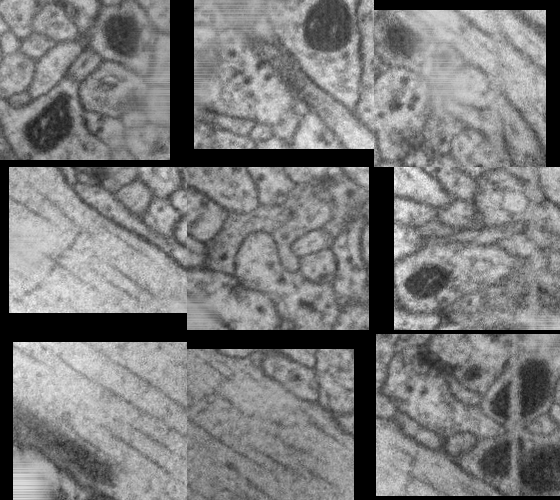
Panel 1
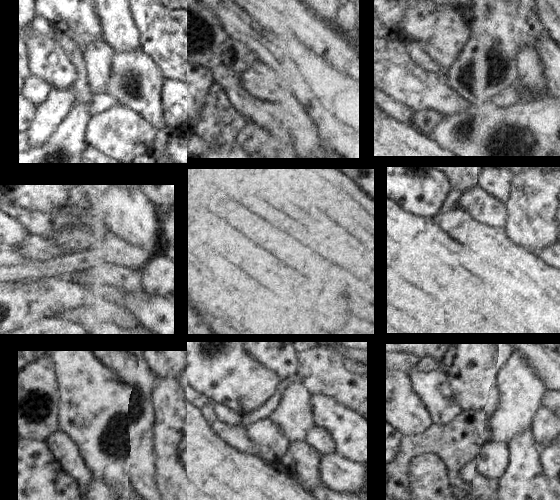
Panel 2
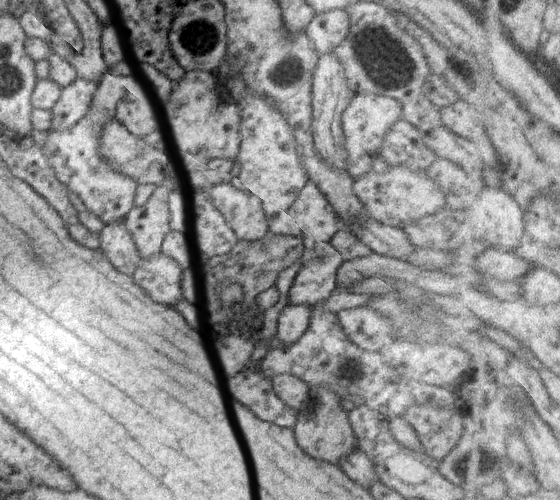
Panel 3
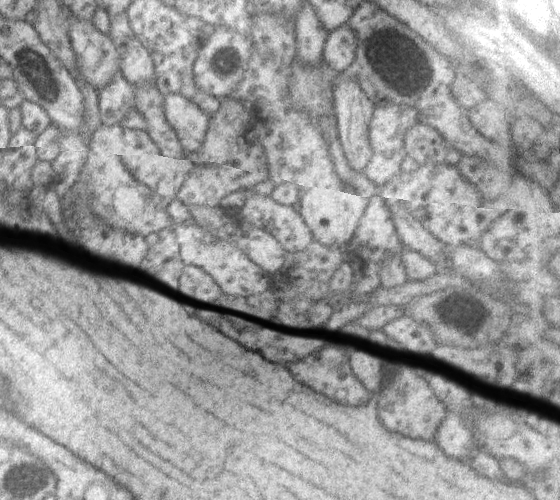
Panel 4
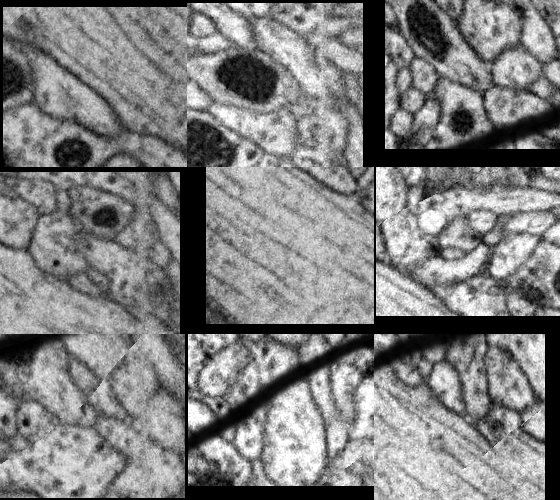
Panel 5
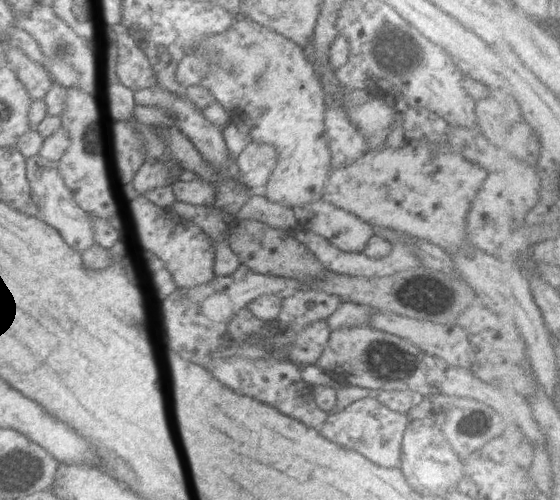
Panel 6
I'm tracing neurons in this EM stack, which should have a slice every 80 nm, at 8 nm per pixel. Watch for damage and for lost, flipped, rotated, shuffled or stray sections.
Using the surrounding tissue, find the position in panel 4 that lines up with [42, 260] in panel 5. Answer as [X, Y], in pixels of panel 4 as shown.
[455, 454]

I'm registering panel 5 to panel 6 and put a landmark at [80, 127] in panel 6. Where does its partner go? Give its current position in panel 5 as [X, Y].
[444, 106]

